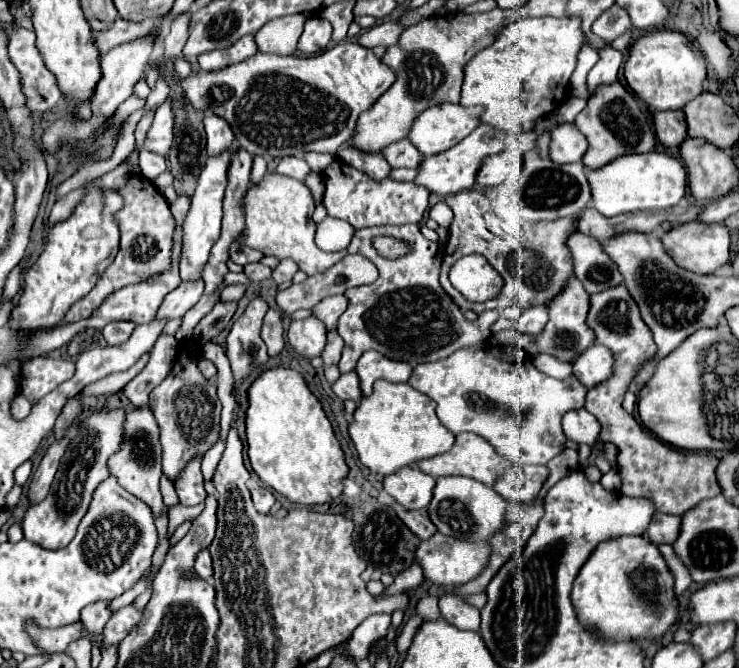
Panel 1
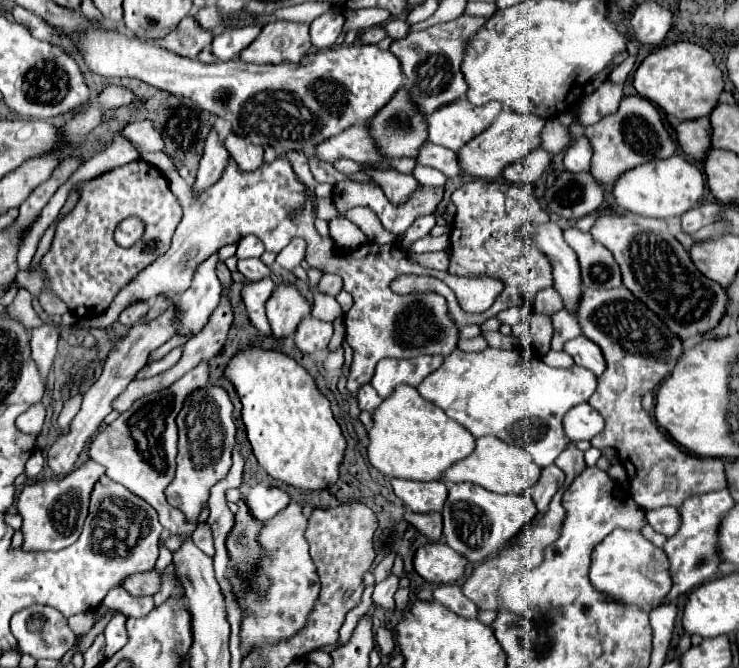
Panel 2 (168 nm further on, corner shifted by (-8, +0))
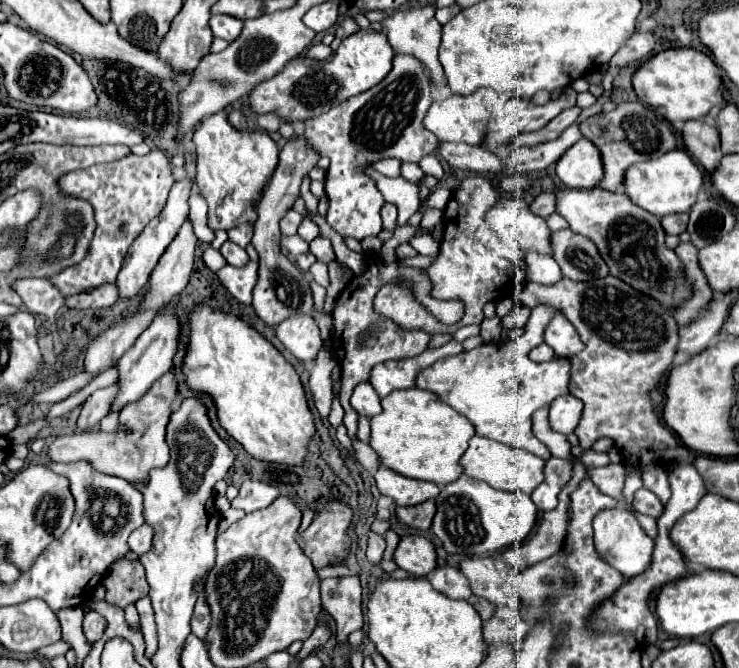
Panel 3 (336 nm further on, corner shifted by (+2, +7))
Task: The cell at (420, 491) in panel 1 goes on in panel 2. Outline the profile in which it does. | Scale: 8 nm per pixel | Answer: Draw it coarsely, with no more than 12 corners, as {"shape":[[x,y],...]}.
{"shape":[[392,479],[394,493],[416,513],[440,511],[442,481]]}

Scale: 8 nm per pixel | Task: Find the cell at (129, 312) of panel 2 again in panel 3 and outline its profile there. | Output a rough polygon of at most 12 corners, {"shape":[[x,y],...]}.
{"shape":[[190,180],[128,248],[116,284],[136,296],[188,218]]}

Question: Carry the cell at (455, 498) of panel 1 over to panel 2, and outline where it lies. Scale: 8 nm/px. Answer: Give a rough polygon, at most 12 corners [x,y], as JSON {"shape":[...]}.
{"shape":[[454,483],[446,541],[474,563],[536,515],[528,495]]}

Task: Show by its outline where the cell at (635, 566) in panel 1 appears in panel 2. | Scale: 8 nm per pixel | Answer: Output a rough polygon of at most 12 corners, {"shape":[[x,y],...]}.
{"shape":[[614,529],[590,583],[610,601],[660,607],[672,587],[664,549]]}

